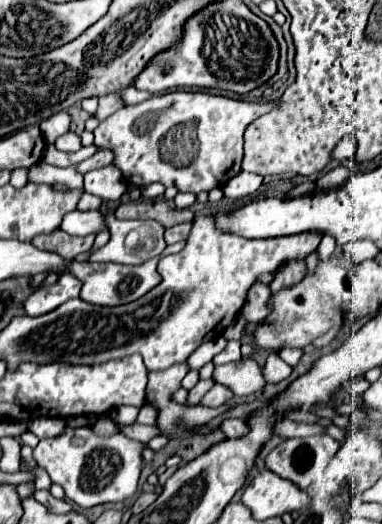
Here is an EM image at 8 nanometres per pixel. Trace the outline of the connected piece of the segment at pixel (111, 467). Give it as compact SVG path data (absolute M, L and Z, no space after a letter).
M66 426L62 434L40 440L34 448L34 460L46 468L52 482L64 488L66 498L82 508L92 508L104 502L124 502L134 496L142 470L144 448L144 442L132 440L120 430L112 436L98 436L90 426Z

